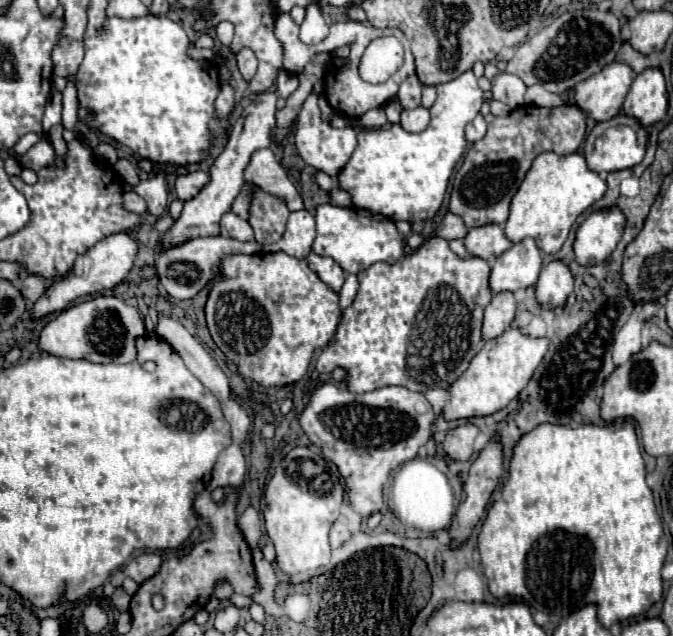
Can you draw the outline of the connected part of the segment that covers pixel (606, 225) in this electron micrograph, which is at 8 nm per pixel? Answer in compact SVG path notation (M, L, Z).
M618 206L594 210L578 228L574 240L576 260L582 266L604 262L616 248L626 226L626 216Z

